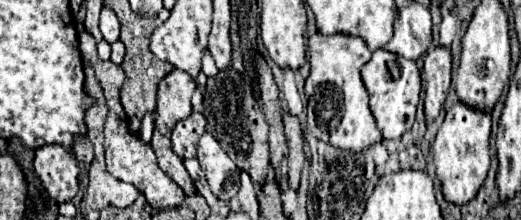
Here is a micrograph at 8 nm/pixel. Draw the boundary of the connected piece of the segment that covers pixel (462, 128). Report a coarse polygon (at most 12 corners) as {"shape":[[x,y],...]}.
{"shape":[[460,100],[432,152],[448,202],[466,204],[490,168],[492,114]]}

